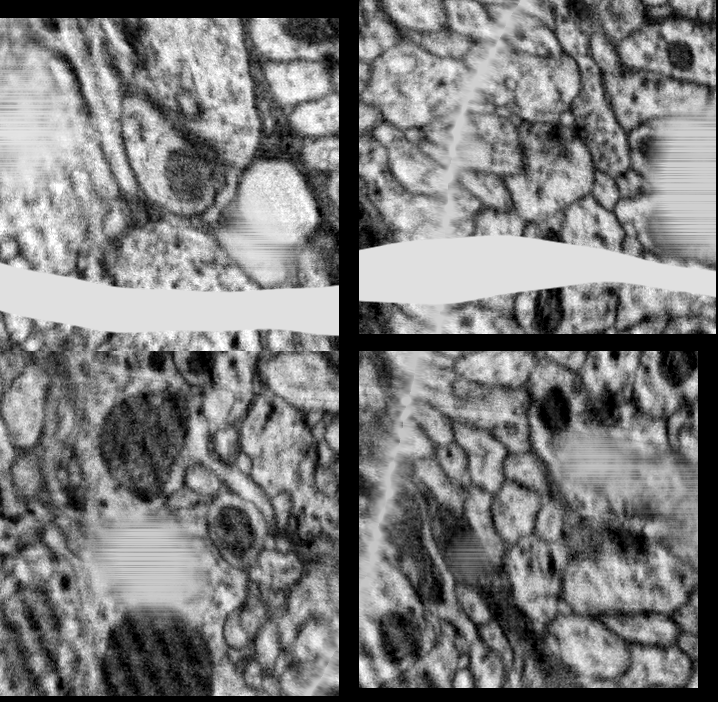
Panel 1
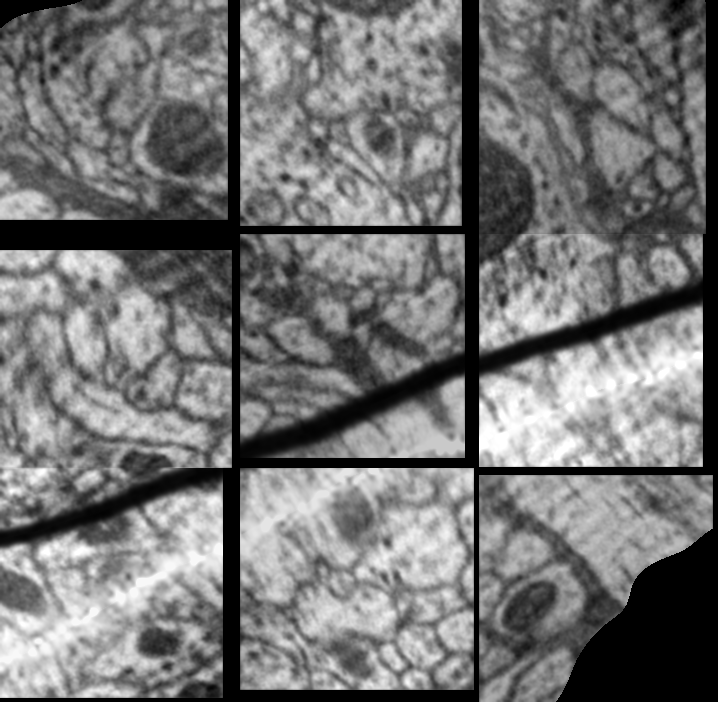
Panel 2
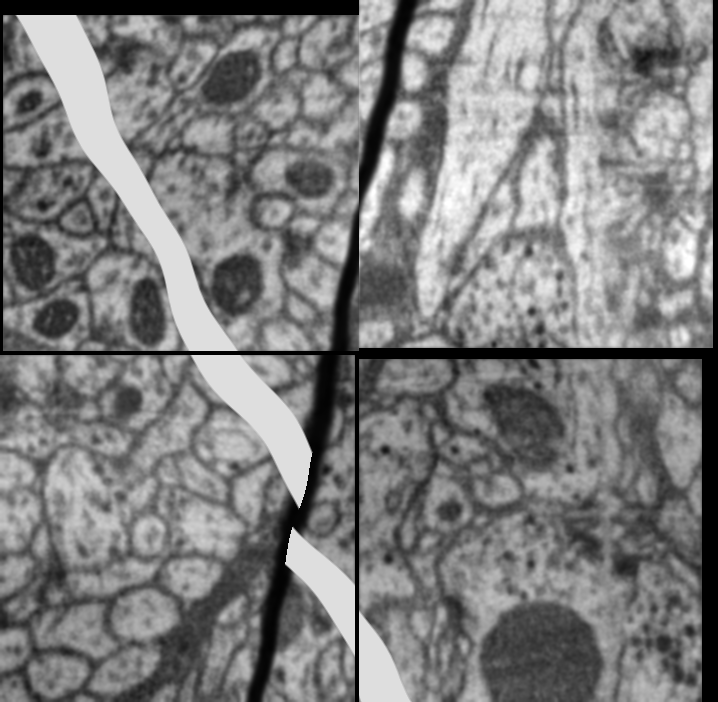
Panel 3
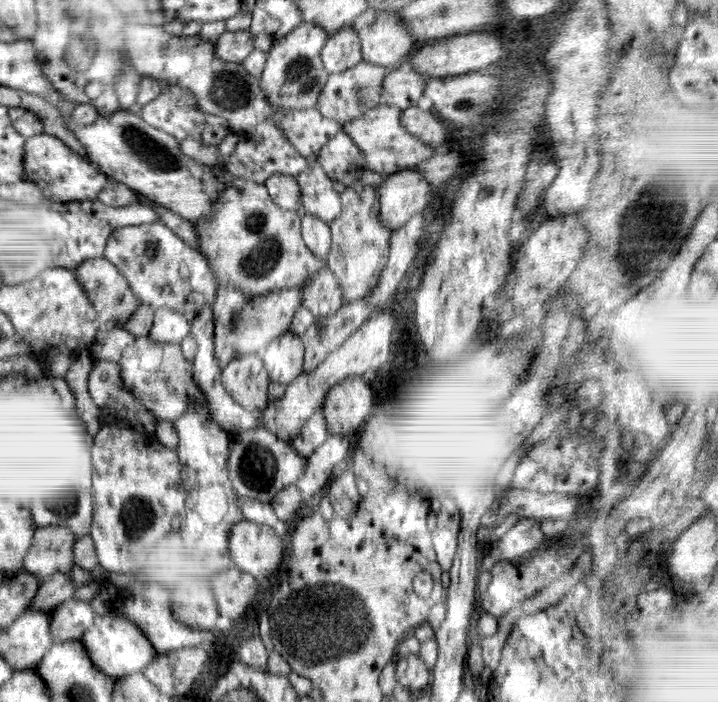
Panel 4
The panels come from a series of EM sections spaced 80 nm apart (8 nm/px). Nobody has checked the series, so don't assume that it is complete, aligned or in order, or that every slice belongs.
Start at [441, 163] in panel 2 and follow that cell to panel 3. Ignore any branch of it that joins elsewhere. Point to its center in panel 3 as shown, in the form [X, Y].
[503, 491]

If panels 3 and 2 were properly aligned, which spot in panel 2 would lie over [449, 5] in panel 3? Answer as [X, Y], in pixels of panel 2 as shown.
[562, 561]

